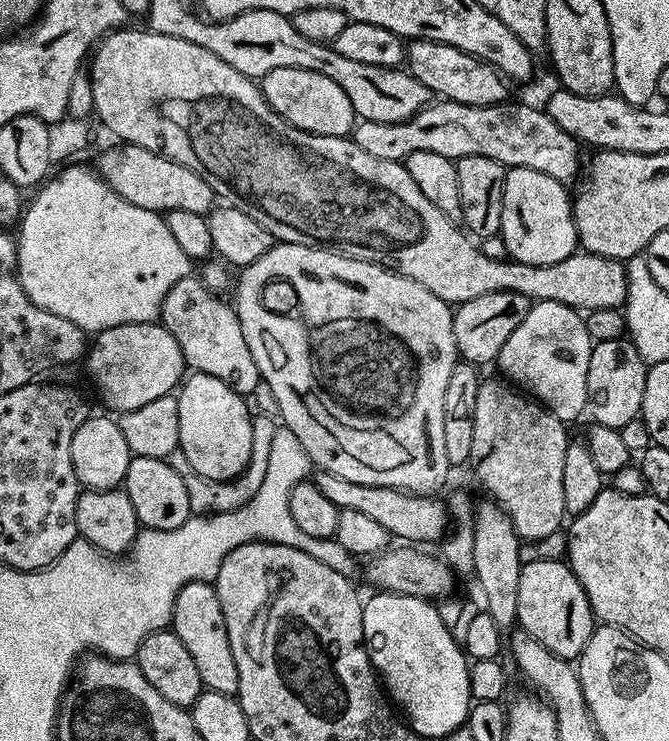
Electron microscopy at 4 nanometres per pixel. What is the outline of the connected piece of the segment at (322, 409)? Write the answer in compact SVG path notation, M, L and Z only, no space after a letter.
M273 243L262 258L252 264L243 265L240 281L236 284L234 307L238 322L242 322L242 334L246 334L246 346L258 362L261 381L272 391L276 399L276 408L280 411L283 427L294 430L298 442L306 446L313 465L317 469L338 474L350 482L366 486L386 486L399 488L401 492L417 494L436 494L449 479L450 465L446 458L446 441L442 431L442 401L446 399L446 385L450 379L450 370L458 362L454 326L452 325L453 309L442 298L430 294L426 286L410 278L393 272L383 264L371 264L365 260L355 260L341 252L328 252L324 248L311 248L301 244Z

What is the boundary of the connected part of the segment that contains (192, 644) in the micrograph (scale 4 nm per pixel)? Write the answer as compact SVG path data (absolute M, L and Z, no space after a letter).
M195 580L182 586L182 590L178 590L178 598L174 598L170 628L178 634L178 638L182 638L182 646L186 646L188 653L194 657L205 689L218 694L236 696L238 666L234 666L234 653L230 651L226 618L222 618L222 602L218 602L218 594L211 583Z

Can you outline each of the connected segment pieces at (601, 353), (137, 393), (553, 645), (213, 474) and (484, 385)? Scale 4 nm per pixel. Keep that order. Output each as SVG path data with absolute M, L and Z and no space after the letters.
M626 338L593 343L590 354L590 370L586 374L588 395L587 415L595 423L611 428L626 426L626 422L637 419L642 406L642 390L646 390L648 365L638 358L638 350Z
M123 324L110 330L95 333L93 342L86 352L88 376L96 387L96 392L113 408L116 414L138 410L154 398L169 395L172 387L186 372L182 350L174 342L174 334L166 330L163 324Z
M563 559L529 560L523 565L518 580L517 621L546 650L569 662L582 654L594 631L592 607L571 568Z
M192 372L189 380L178 391L178 418L180 419L180 449L186 454L190 466L200 476L210 481L232 482L241 477L251 461L251 436L254 416L244 405L245 397L226 382L210 374Z
M484 378L478 386L471 475L474 480L476 475L477 482L488 491L485 493L503 508L521 541L535 542L561 531L565 523L562 470L570 437L564 429L565 421L511 383L500 380Z

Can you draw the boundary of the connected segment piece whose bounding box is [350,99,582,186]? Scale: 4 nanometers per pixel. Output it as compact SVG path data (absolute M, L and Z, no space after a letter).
M437 99L409 120L402 122L370 122L357 119L350 139L362 146L362 150L374 154L374 158L404 162L415 152L442 154L442 158L454 161L467 156L481 156L494 158L494 162L504 165L505 169L538 170L554 178L559 184L575 185L582 172L580 141L566 134L566 130L562 130L562 126L558 126L543 107L512 103L466 106L453 100Z

